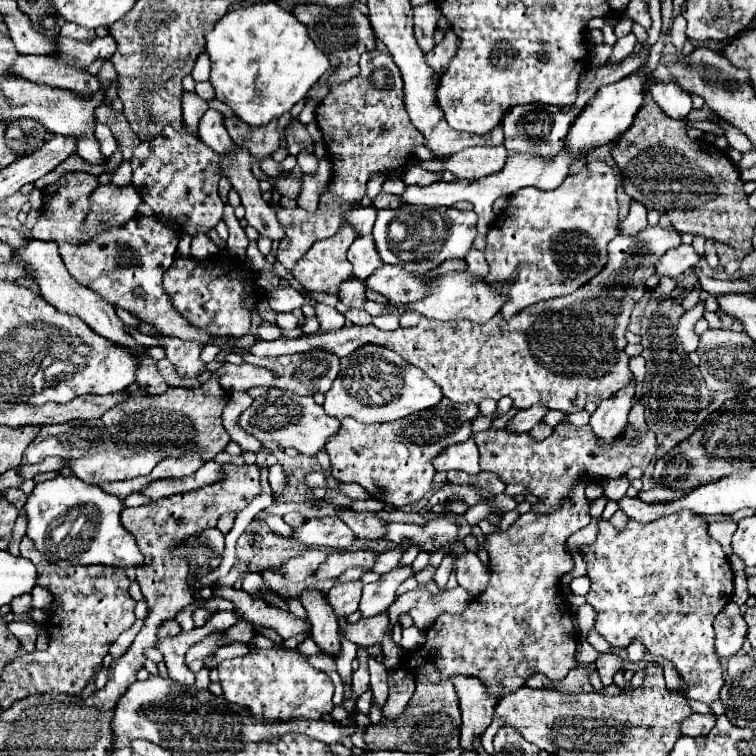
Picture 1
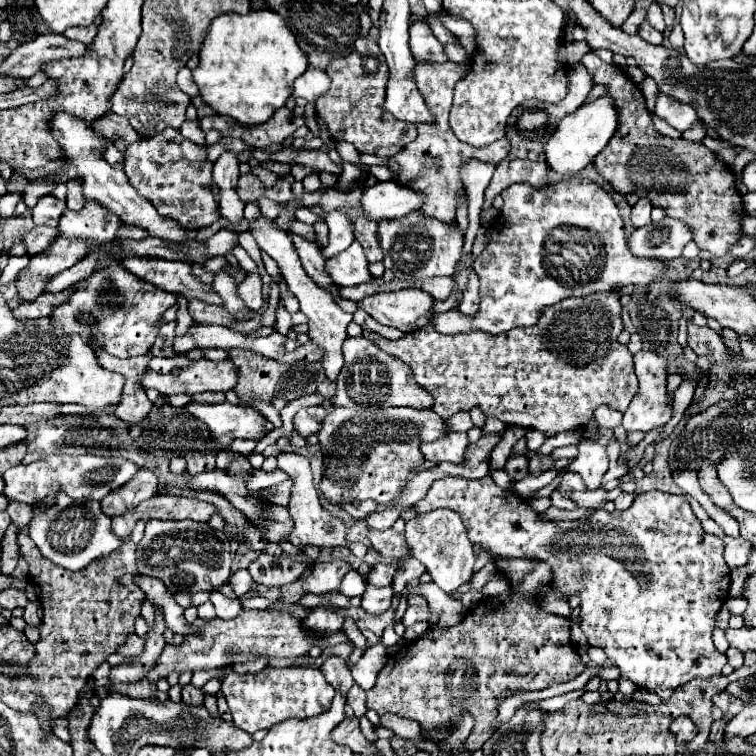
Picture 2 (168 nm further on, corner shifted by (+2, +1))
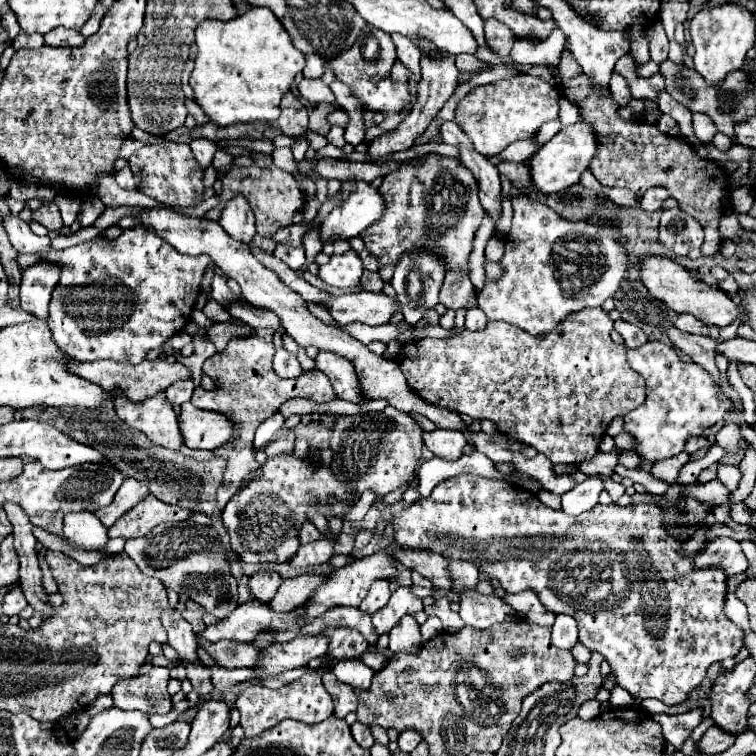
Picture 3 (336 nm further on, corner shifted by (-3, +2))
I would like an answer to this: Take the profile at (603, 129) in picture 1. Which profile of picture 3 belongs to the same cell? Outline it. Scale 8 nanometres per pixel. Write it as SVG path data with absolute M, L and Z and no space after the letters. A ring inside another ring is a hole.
M581 120L577 124L571 124L571 126L563 128L547 144L543 144L539 148L539 152L535 152L533 158L529 160L529 172L531 172L533 186L541 194L549 196L549 194L565 190L567 186L577 184L579 178L581 178L581 172L589 168L589 162L595 156L595 152L597 152L597 138L591 130L591 124Z

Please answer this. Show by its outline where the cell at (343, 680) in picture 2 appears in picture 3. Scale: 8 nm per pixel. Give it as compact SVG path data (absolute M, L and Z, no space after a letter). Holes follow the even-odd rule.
M325 670L323 674L323 686L327 688L327 692L331 694L333 698L333 704L335 704L335 716L337 718L345 718L349 712L355 712L357 710L357 696L353 692L351 686L339 682L331 670Z

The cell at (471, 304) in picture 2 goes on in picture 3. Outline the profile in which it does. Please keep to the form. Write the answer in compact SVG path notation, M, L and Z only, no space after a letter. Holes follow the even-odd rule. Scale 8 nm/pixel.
M479 308L467 310L465 328L471 330L471 332L475 332L475 330L483 330L483 326L487 326L487 316L483 314L483 310L479 310Z

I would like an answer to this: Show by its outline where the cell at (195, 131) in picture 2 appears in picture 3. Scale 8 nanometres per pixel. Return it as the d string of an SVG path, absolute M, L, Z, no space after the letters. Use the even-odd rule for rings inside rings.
M199 138L199 140L193 140L191 142L191 152L193 152L195 160L199 162L199 166L203 166L203 170L207 170L211 166L211 160L213 160L215 150L217 150L217 144L211 142L211 140Z

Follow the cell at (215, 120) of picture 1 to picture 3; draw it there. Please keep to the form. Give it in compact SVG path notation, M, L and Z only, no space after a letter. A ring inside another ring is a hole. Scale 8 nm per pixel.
M237 196L233 198L225 210L221 212L221 220L219 224L223 226L223 230L239 240L239 242L245 242L249 244L255 236L255 216L247 204L247 200L243 196Z

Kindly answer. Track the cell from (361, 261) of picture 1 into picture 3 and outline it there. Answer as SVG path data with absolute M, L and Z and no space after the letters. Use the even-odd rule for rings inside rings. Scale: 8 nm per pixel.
M349 250L343 256L337 256L337 254L331 256L331 260L327 264L319 266L317 276L329 286L335 286L341 290L351 290L359 284L361 274L363 274L363 264L357 258L357 252Z

